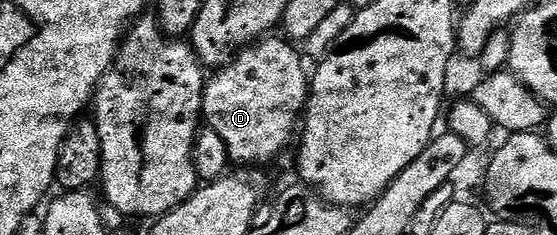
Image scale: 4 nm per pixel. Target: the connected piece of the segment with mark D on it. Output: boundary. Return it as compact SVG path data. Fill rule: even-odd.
M268 35L246 49L239 50L226 65L218 70L215 78L203 87L202 120L206 128L217 131L225 139L232 162L243 167L267 167L274 157L283 153L283 148L291 141L291 132L296 132L304 116L309 96L309 73L303 70L304 58L290 40L282 36Z

